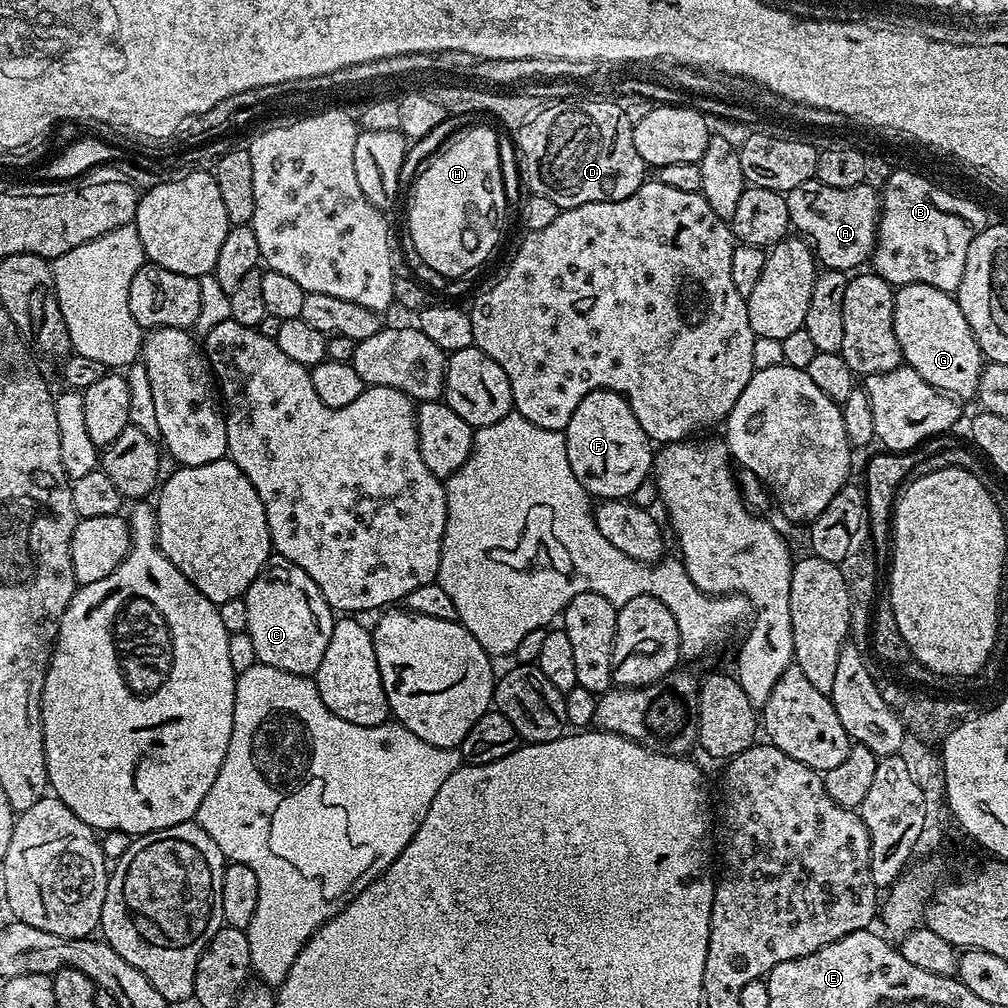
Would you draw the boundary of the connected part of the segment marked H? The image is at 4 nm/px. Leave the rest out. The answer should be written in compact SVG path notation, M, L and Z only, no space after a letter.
M468 126L450 140L434 156L420 168L414 183L411 185L412 201L408 204L408 224L406 231L414 238L414 247L438 274L449 278L464 276L472 272L496 248L496 240L492 236L464 236L467 232L476 232L480 224L488 220L488 216L504 216L510 211L506 198L504 179L500 169L500 141L492 128L474 128Z

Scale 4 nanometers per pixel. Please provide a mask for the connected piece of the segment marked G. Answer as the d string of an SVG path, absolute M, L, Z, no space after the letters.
M902 284L895 289L895 293L894 334L898 338L903 363L918 370L918 374L922 374L922 378L926 378L926 382L930 382L930 386L934 386L939 392L955 394L957 397L975 397L979 390L980 376L986 365L986 357L970 330L970 322L962 318L962 310L955 295L925 284Z

